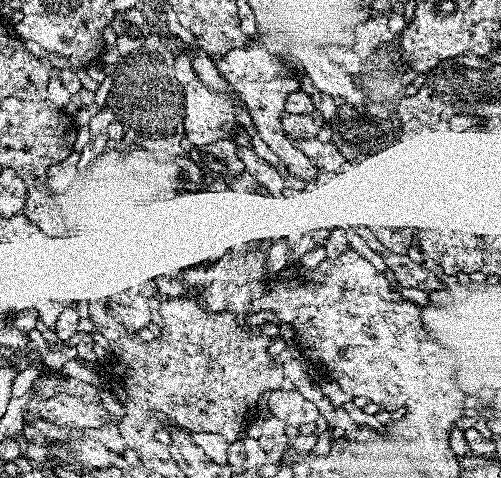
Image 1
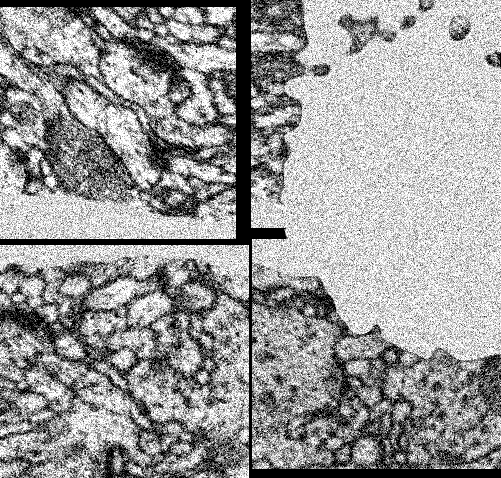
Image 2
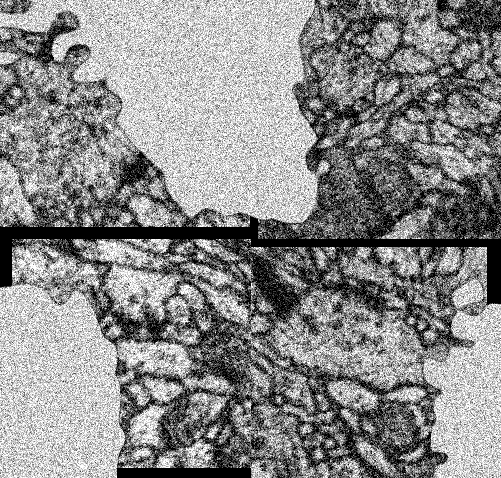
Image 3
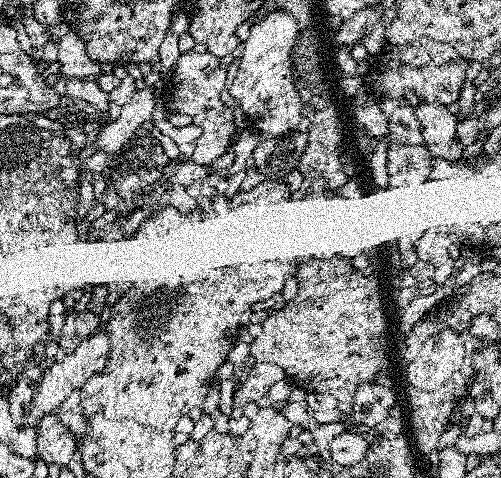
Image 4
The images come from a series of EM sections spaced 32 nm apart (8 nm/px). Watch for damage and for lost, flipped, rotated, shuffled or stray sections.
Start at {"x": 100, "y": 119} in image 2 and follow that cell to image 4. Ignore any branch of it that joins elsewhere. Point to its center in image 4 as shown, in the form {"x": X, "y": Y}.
{"x": 260, "y": 82}

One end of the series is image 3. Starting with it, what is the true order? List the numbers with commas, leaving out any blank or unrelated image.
3, 1, 2, 4

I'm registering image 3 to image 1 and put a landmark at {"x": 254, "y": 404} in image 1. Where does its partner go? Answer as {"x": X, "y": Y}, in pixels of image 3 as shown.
{"x": 124, "y": 180}

